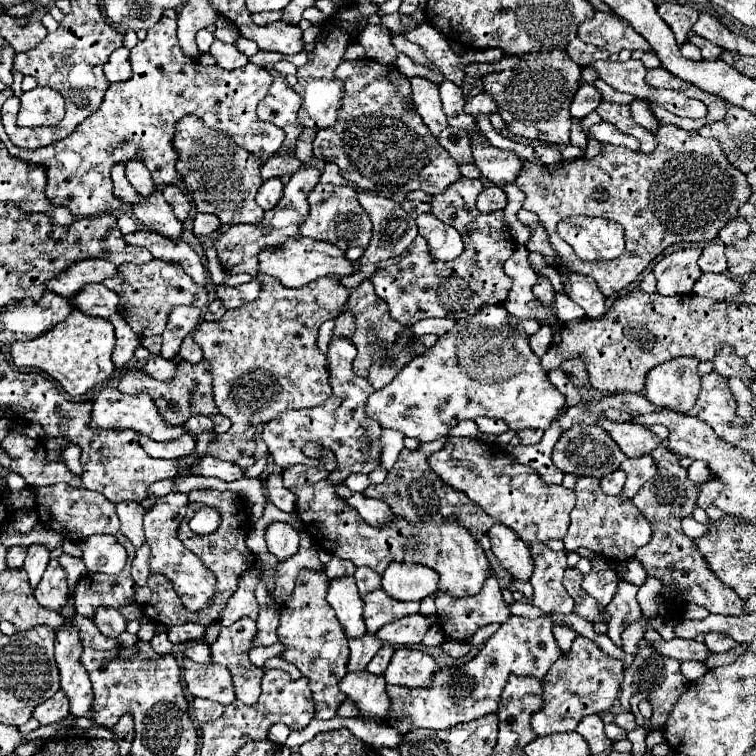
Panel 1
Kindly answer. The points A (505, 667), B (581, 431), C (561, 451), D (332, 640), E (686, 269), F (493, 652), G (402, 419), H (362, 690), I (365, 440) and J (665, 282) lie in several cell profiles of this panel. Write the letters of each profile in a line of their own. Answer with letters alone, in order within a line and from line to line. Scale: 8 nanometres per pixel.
A F
B C
D
E J
G
H
I

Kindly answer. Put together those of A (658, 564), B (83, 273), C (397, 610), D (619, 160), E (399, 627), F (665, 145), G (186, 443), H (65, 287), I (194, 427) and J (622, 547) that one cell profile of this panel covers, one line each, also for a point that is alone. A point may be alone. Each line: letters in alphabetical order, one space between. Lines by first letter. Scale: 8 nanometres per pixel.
A
B H
C
D F
E
G
I
J

